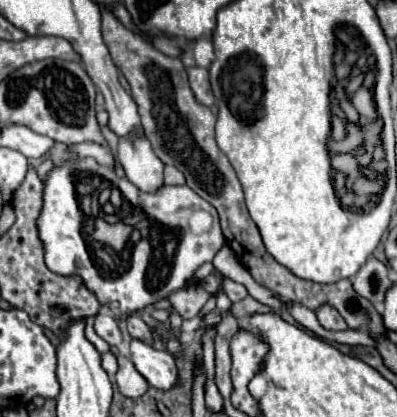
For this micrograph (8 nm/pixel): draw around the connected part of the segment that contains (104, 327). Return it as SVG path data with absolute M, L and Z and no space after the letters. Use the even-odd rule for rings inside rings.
M100 311L100 313L96 315L94 329L96 329L96 333L98 333L110 347L120 345L120 343L124 341L124 333L122 333L122 329L120 329L120 325L118 325L118 319L116 319L114 315L106 313L106 311Z

